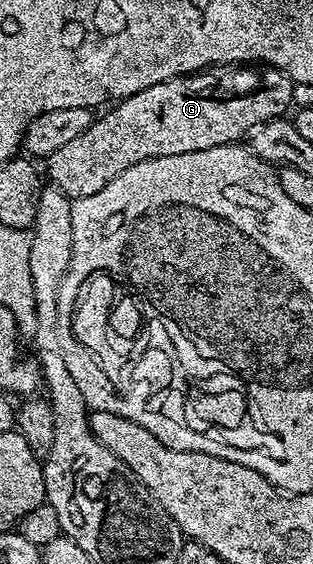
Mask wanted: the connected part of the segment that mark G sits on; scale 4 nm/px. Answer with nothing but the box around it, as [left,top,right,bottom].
[47,67,294,199]

